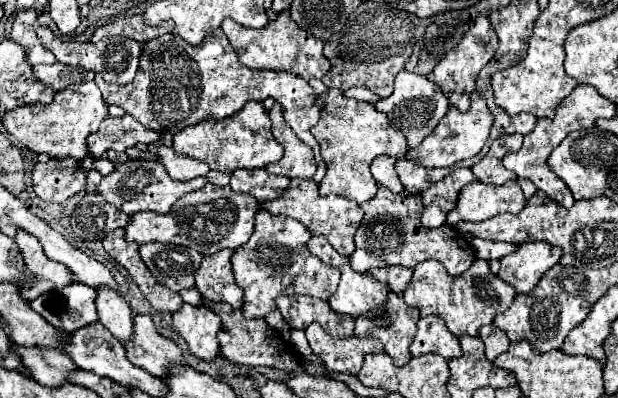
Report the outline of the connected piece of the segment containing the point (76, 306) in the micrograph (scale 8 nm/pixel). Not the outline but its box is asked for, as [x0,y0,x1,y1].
[30,281,98,333]

